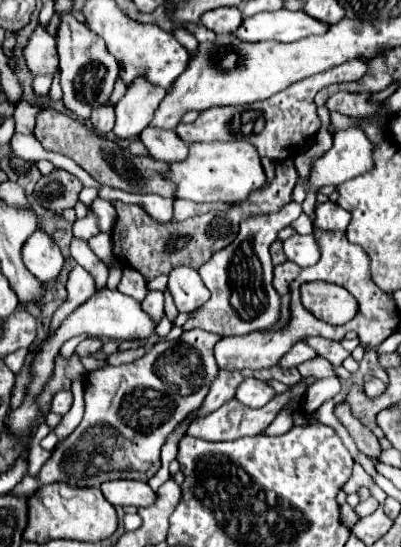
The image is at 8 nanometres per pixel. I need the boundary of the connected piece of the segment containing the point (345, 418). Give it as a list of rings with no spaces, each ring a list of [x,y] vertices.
[[[340,403],[340,405],[336,405],[334,413],[336,413],[338,421],[348,429],[348,433],[350,433],[350,437],[354,439],[356,447],[358,447],[366,457],[370,457],[374,463],[378,463],[378,457],[380,457],[380,453],[382,453],[382,447],[380,447],[378,439],[376,439],[366,427],[362,427],[362,423],[350,413],[350,407],[348,407],[346,403]]]

